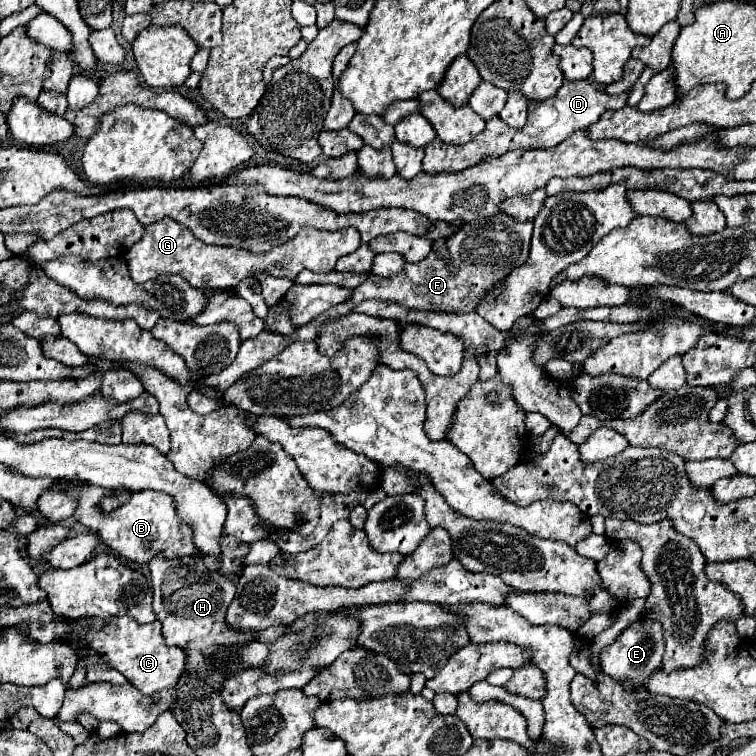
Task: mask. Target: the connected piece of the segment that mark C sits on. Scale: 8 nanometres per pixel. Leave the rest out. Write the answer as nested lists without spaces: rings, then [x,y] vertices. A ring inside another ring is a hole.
[[[94,617],[92,633],[88,633],[88,645],[98,653],[108,655],[112,669],[120,671],[142,695],[154,695],[156,691],[172,689],[186,665],[186,653],[164,643],[160,621],[140,625],[132,617]]]

